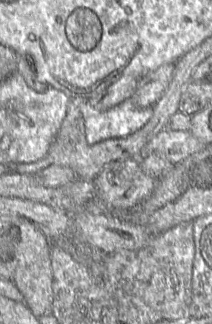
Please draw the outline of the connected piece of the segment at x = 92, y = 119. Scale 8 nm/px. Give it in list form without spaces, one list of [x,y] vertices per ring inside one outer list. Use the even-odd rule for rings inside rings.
[[[72,97],[79,108],[85,125],[85,137],[89,145],[106,139],[123,138],[141,129],[151,118],[153,107],[140,108],[132,98],[106,111],[95,109],[86,98]]]

